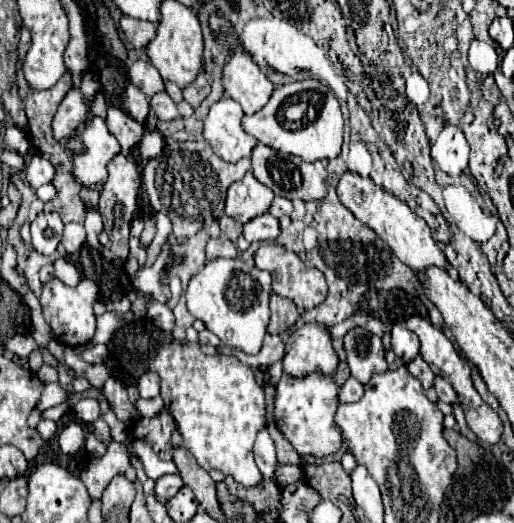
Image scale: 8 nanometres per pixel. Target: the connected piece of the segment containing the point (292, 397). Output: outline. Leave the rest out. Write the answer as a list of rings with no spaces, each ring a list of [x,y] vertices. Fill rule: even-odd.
[[[283,374],[275,394],[275,424],[299,456],[311,454],[321,458],[335,454],[341,446],[341,434],[333,422],[337,406],[337,384],[333,382],[333,376],[309,374],[305,378],[293,378]]]

